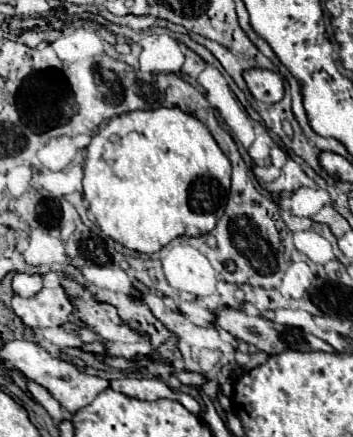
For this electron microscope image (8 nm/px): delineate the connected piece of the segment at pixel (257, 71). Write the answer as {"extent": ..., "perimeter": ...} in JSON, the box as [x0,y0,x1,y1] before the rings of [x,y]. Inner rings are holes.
{"extent":[243,68,283,104],"perimeter":[[[251,68],[243,72],[243,78],[247,82],[249,92],[255,96],[255,100],[273,104],[283,98],[283,80],[273,70],[263,68]]]}

